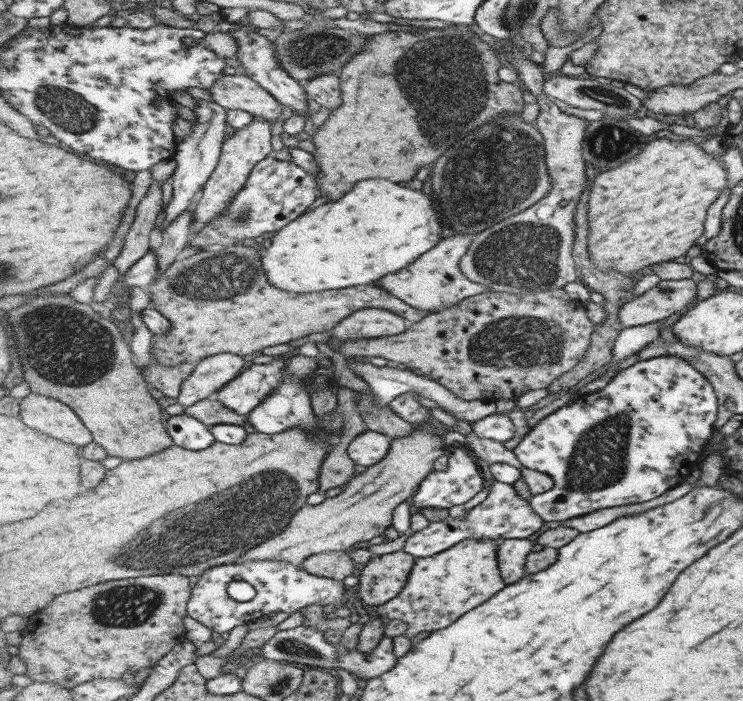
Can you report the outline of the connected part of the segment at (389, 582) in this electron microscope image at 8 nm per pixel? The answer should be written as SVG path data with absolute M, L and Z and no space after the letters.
M404 550L371 558L365 566L359 568L359 597L361 600L367 605L379 607L399 596L409 580L413 567L416 565L416 559L416 556Z

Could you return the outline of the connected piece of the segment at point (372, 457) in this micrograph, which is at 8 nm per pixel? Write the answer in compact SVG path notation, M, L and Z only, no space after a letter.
M365 431L348 446L349 456L362 467L376 465L389 454L392 440L385 434Z

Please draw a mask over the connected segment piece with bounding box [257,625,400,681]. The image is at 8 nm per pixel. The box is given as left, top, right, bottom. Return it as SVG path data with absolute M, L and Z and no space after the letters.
M298 626L289 630L280 630L279 633L262 647L257 659L266 658L271 661L281 661L289 664L307 665L316 669L343 669L355 679L371 680L381 674L389 673L396 668L400 658L395 656L395 642L389 636L381 638L379 644L371 652L359 652L348 649L342 642L333 646L323 631L315 626Z

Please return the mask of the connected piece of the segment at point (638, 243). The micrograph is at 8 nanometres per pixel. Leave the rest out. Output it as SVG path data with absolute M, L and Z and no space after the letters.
M670 135L670 138L665 138L664 136L661 139L651 141L638 156L628 160L625 164L621 164L621 166L614 170L597 175L594 183L591 184L589 201L589 221L591 228L589 251L591 251L591 259L597 263L599 269L615 269L615 272L637 277L639 276L639 272L643 268L647 268L647 266L673 261L674 258L685 256L695 246L695 242L705 234L705 220L707 220L709 208L713 206L713 201L721 194L725 186L727 186L727 172L723 169L719 158L714 158L714 156L705 151L703 143L699 139L676 138L676 140L671 140Z

